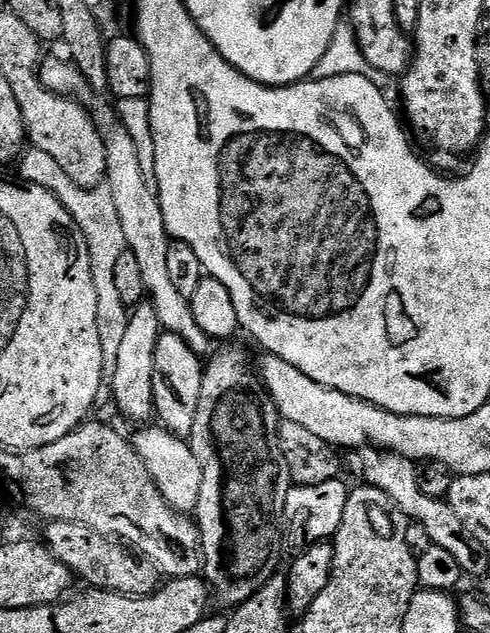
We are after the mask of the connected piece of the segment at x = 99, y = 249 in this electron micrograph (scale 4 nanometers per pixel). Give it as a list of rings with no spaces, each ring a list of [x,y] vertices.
[[[27,149],[19,159],[19,177],[25,181],[36,184],[38,187],[48,188],[62,204],[69,214],[76,220],[77,226],[84,236],[85,244],[88,246],[90,272],[92,282],[96,289],[96,330],[100,335],[101,344],[101,378],[100,385],[96,390],[94,407],[100,411],[111,407],[113,403],[114,377],[117,367],[117,359],[121,341],[125,336],[128,326],[130,312],[123,304],[120,295],[117,293],[116,283],[113,282],[113,270],[121,253],[127,250],[124,240],[124,228],[121,227],[120,216],[117,215],[116,204],[113,203],[112,192],[105,183],[94,186],[92,189],[80,188],[78,184],[56,163],[56,160],[48,152],[40,152],[39,149]]]

